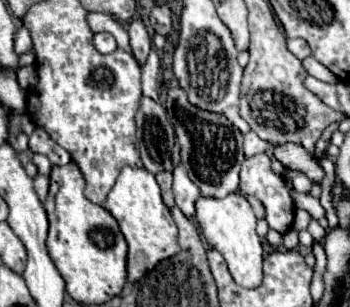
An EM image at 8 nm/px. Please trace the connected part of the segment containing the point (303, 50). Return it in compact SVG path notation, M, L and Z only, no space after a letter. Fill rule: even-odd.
M290 39L288 41L288 49L298 57L298 59L304 59L310 55L310 47L304 39Z

